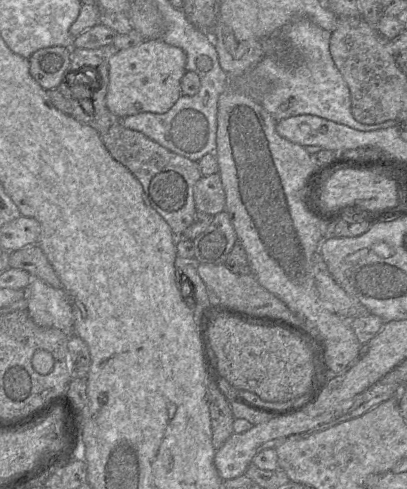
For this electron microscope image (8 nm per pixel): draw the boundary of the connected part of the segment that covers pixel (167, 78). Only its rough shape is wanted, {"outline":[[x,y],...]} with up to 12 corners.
{"outline":[[144,40],[109,60],[106,106],[123,119],[166,113],[186,54]]}

